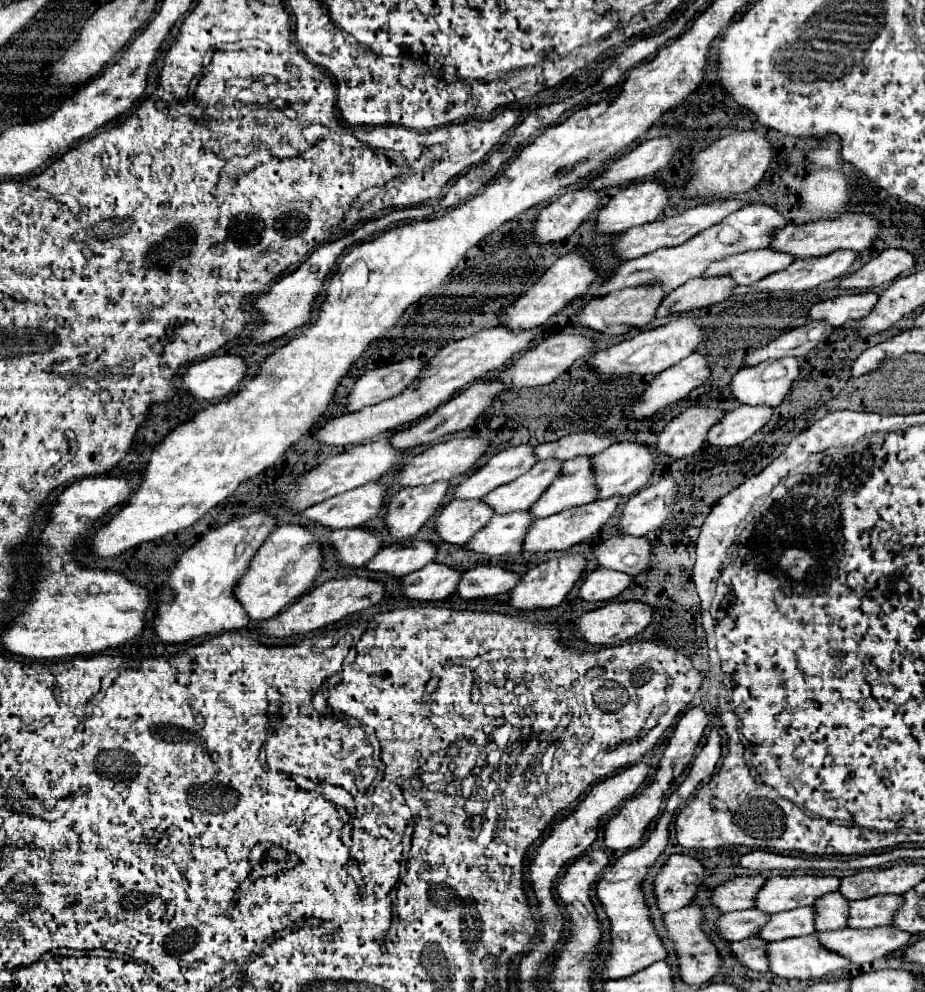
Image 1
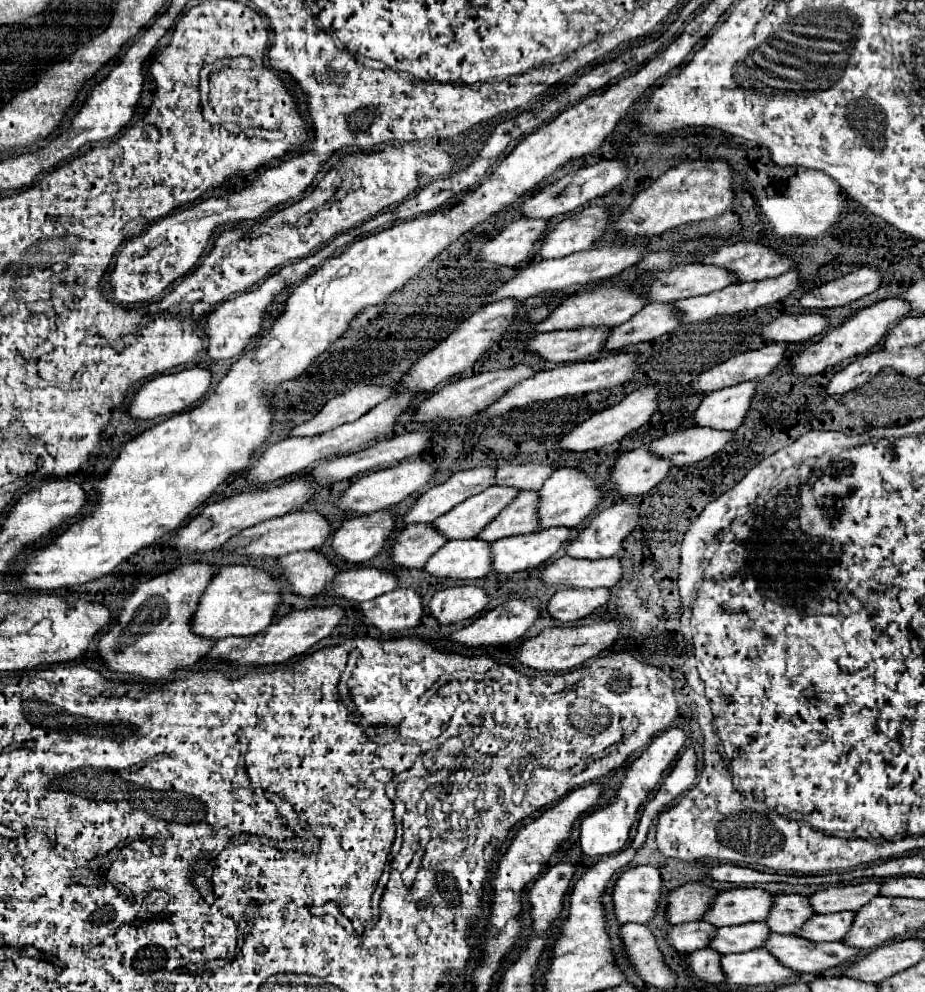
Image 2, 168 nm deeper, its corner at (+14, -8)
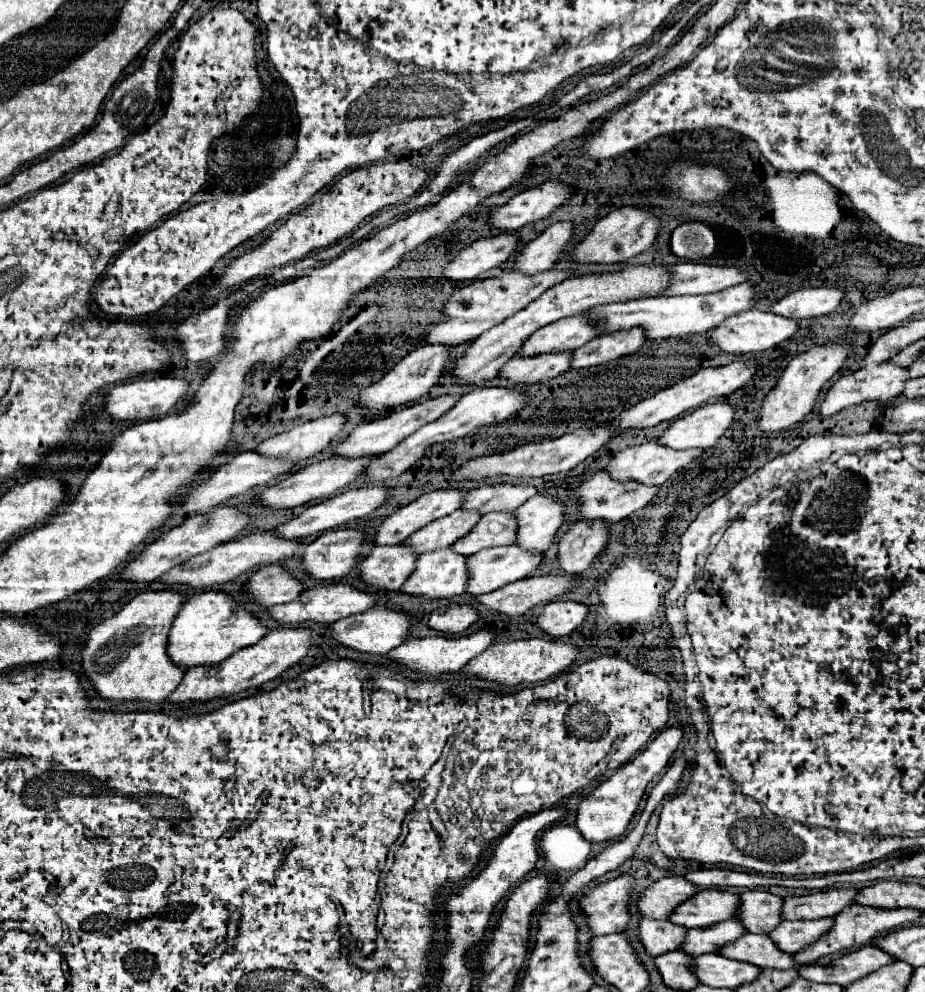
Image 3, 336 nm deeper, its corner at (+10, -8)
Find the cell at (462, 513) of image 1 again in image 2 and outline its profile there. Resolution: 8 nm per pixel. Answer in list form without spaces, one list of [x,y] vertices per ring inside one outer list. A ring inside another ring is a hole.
[[[431,523],[407,525],[393,541],[393,563],[399,567],[423,567],[425,561],[441,545],[445,545],[447,537],[439,537],[437,529]]]

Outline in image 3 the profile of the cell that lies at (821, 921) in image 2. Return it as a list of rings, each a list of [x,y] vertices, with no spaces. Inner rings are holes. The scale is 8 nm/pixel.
[[[817,919],[817,921],[781,921],[773,933],[769,933],[769,939],[777,945],[777,949],[783,949],[783,953],[797,953],[805,945],[815,943],[821,935],[831,929],[833,919]]]

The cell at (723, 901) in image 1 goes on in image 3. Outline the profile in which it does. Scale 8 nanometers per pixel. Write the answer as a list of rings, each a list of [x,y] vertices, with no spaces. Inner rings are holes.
[[[663,877],[639,893],[637,911],[641,917],[667,919],[669,913],[695,895],[695,887],[683,877]]]

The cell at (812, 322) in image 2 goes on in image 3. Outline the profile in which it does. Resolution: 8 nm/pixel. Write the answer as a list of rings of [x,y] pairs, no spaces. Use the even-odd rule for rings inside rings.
[[[747,309],[745,313],[737,313],[729,319],[725,319],[721,325],[715,329],[707,331],[705,337],[721,351],[725,353],[761,353],[765,349],[771,349],[785,341],[787,337],[795,335],[797,331],[797,321],[787,319],[787,317],[777,317],[773,313],[761,313],[757,309]]]

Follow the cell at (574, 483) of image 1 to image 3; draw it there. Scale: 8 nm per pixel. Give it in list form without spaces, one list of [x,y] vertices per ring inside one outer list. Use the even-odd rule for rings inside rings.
[[[489,513],[459,541],[453,543],[453,551],[469,557],[481,549],[503,547],[515,543],[515,525],[511,513]]]

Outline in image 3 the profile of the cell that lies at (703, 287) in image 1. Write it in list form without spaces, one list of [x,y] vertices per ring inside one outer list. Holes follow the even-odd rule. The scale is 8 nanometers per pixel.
[[[637,327],[629,329],[629,331],[617,331],[611,335],[595,337],[593,341],[585,343],[581,349],[573,351],[571,369],[589,369],[589,367],[619,359],[623,355],[631,355],[643,343],[645,343],[645,337],[643,337],[641,329],[637,329]]]

